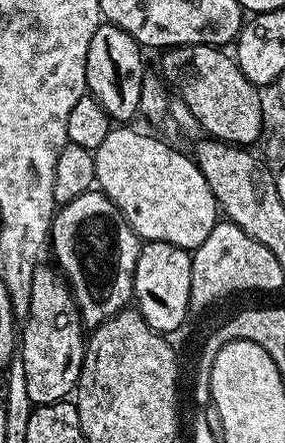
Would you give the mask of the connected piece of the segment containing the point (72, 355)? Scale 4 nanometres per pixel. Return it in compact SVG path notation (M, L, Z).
M38 266L31 282L31 310L19 336L19 355L27 378L27 393L33 406L54 404L76 389L85 361L87 332L69 281L56 267Z

